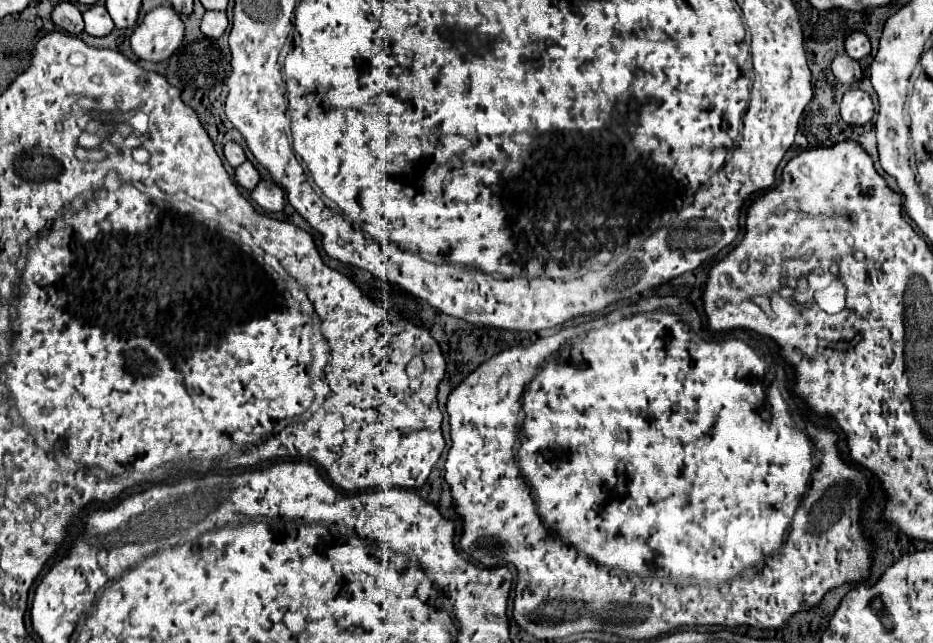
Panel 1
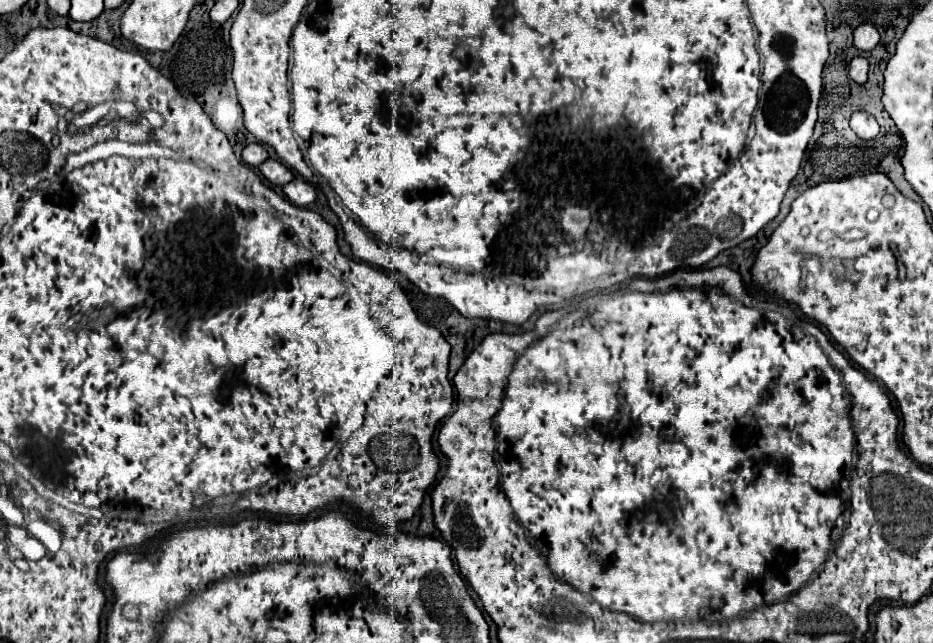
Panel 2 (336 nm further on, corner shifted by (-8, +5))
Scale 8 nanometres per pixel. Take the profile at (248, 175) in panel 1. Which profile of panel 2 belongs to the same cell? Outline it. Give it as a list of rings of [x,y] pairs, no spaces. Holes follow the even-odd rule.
[[[266,160],[258,168],[264,174],[264,178],[268,178],[272,184],[278,184],[278,186],[288,184],[294,178],[294,174],[282,162],[278,162],[278,160]]]

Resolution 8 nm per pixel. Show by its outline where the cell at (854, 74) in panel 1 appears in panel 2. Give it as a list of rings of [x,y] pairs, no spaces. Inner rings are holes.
[[[862,56],[852,58],[850,64],[848,64],[848,72],[850,72],[850,78],[856,84],[864,84],[866,82],[866,74],[868,74],[868,60],[862,58]]]

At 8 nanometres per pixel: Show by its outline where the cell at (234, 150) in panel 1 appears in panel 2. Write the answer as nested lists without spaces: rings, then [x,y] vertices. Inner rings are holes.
[[[248,144],[248,146],[244,148],[244,152],[242,152],[242,160],[244,160],[246,164],[250,164],[250,166],[258,166],[258,164],[262,164],[266,158],[268,158],[268,152],[266,152],[266,148],[264,148],[262,144]]]

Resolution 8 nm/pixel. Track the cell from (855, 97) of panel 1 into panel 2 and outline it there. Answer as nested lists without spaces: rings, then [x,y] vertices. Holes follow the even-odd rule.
[[[858,110],[850,118],[850,128],[862,138],[862,140],[872,140],[878,134],[878,122],[872,114]]]

